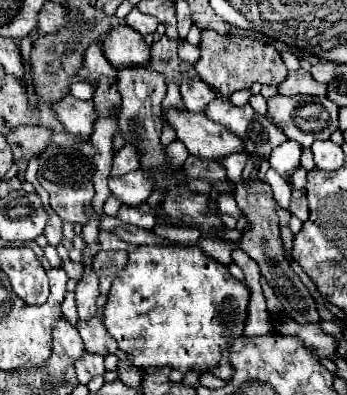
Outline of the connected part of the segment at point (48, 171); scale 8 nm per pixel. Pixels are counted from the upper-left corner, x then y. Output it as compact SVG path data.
M50 144L44 154L38 158L38 182L46 188L50 194L50 208L64 220L64 222L88 222L96 212L92 210L92 198L94 198L94 184L92 184L92 158L84 156L82 152L60 152L56 144Z

